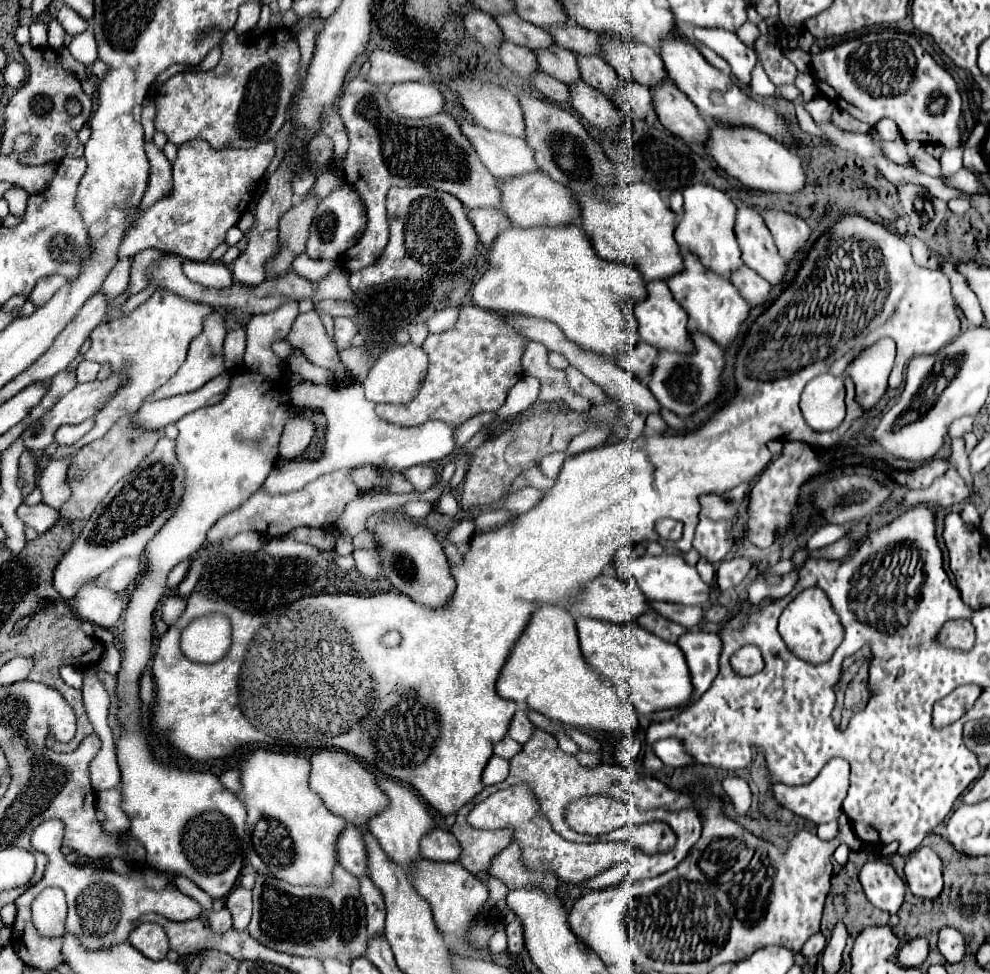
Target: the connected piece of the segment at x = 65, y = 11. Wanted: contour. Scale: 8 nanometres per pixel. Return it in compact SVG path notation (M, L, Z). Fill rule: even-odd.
M66 5L58 11L56 21L64 27L64 31L66 31L68 35L76 35L76 33L82 33L82 31L88 29L88 23L86 23L76 11L72 11L72 9L66 7Z

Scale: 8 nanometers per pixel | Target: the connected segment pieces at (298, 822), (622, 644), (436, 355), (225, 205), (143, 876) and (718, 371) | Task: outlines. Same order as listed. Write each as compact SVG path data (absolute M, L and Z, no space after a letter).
M254 751L242 765L242 801L248 811L248 833L252 841L250 863L258 873L268 873L276 879L288 881L290 885L330 885L336 863L336 837L340 837L346 821L330 813L320 797L312 793L308 785L310 761L298 755Z
M582 617L576 625L584 659L602 679L616 687L622 703L632 701L640 715L654 715L658 711L682 707L690 701L694 687L686 657L678 645L656 637L638 623L618 625Z
M476 305L464 307L454 329L426 337L424 351L428 353L430 365L414 401L406 405L376 405L376 413L384 421L414 427L430 419L462 425L482 411L498 411L506 401L508 389L524 377L520 359L526 343L528 339L500 321L496 313Z
M188 141L178 147L172 165L172 193L142 215L134 217L122 245L120 259L132 259L138 251L156 247L164 253L176 253L190 261L206 261L210 253L224 243L226 231L238 223L254 199L260 179L264 177L276 153L276 141L260 143L252 149L212 149L206 141Z
M60 819L42 821L34 831L34 849L48 855L48 865L36 885L32 885L22 897L22 901L34 901L34 897L46 887L60 887L68 899L68 919L66 933L78 937L86 949L110 949L128 939L134 923L144 913L158 913L172 921L190 921L202 915L202 907L188 895L180 893L166 873L158 871L134 871L130 875L120 875L104 867L78 867L64 859L61 846L64 823Z
M702 333L694 335L694 343L696 343L696 353L692 357L682 357L676 353L668 353L668 351L660 351L654 373L652 373L652 381L650 381L650 391L656 397L656 401L680 415L680 417L688 417L692 413L696 413L698 409L706 407L708 403L716 401L724 389L722 385L722 371L726 367L726 359L724 359L724 351L710 339L704 337Z

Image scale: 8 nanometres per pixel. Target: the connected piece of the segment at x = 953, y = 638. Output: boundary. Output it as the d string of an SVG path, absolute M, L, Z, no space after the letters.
M954 619L954 621L948 621L944 625L944 629L938 633L938 641L944 645L944 647L950 647L950 649L960 649L960 647L966 647L966 649L972 649L974 645L974 625L968 621L968 619Z

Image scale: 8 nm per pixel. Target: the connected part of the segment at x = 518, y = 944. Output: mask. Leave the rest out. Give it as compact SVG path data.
M514 921L512 925L506 927L508 933L508 951L510 953L518 953L524 949L524 929L520 921Z

